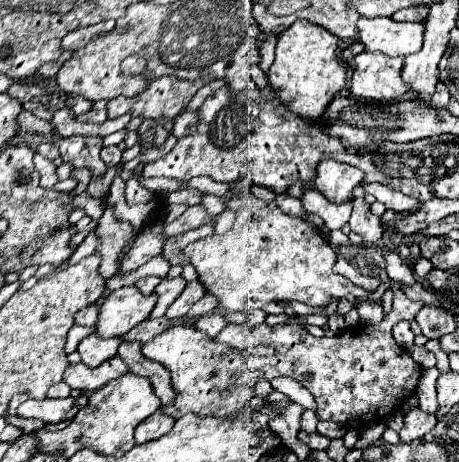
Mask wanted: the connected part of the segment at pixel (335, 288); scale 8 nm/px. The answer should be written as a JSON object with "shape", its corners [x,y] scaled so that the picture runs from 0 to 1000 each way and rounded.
{"shape":[[[551,422],[549,455],[542,461],[551,461],[556,472],[547,472],[529,494],[499,498],[490,506],[460,506],[399,537],[399,550],[412,554],[416,571],[429,580],[447,628],[473,641],[477,658],[495,675],[538,675],[603,649],[712,662],[725,645],[747,649],[756,636],[773,636],[778,649],[786,649],[786,697],[826,701],[834,693],[834,662],[830,654],[804,649],[808,632],[760,615],[760,606],[721,584],[730,541],[712,528],[695,494],[651,468],[612,459],[599,437],[586,442]]]}

